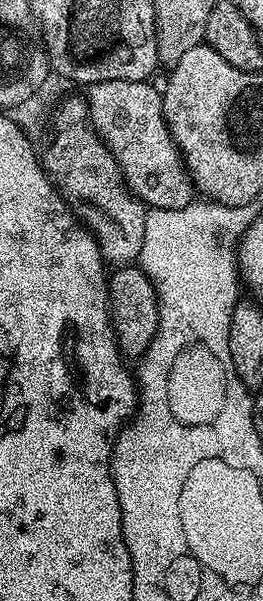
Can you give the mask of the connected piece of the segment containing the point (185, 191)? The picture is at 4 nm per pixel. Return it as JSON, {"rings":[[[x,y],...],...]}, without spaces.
{"rings":[[[102,81],[91,84],[89,95],[86,95],[88,115],[92,118],[92,128],[100,134],[100,140],[108,146],[110,153],[124,175],[124,182],[129,191],[149,208],[182,209],[193,202],[194,188],[192,179],[184,170],[184,160],[180,158],[180,150],[168,132],[164,116],[164,97],[159,90],[152,88],[151,82],[145,81]]]}

